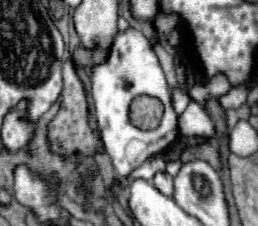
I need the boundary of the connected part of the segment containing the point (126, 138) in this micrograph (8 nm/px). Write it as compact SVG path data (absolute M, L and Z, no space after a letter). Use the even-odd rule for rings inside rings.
M129 28L127 32L119 32L115 36L107 62L99 64L91 70L91 98L95 104L95 116L97 116L101 136L103 136L105 152L113 160L119 184L123 188L129 188L131 172L135 168L139 168L147 158L161 154L179 134L177 132L177 114L171 106L171 96L169 96L169 86L167 86L165 74L161 70L161 64L149 44L149 40L139 30ZM139 94L147 94L147 96L159 98L163 102L165 112L163 112L161 128L143 132L129 122L129 102Z

